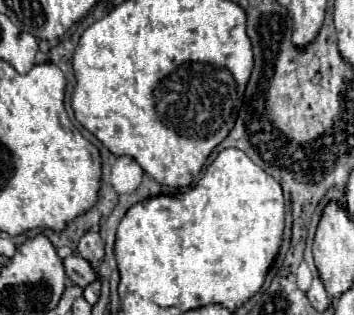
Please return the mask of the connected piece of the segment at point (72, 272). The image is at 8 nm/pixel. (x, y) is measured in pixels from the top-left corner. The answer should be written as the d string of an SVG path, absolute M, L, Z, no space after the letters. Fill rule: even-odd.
M71 253L69 257L65 257L65 273L67 277L79 285L79 287L87 287L89 283L93 283L97 277L95 277L95 271L91 267L89 261L85 261L81 255L77 253Z

